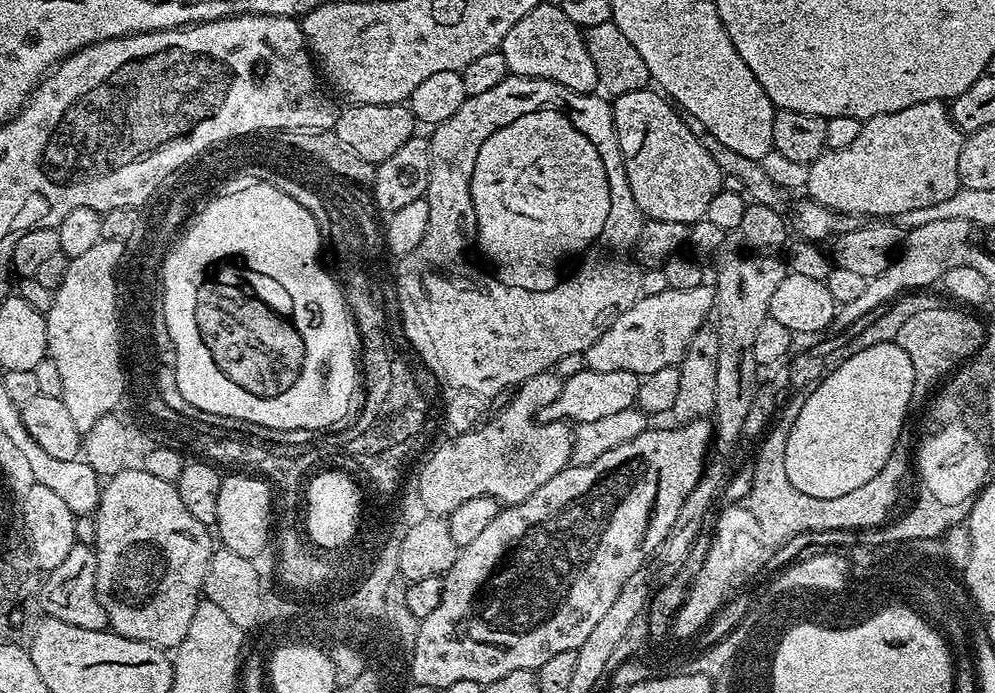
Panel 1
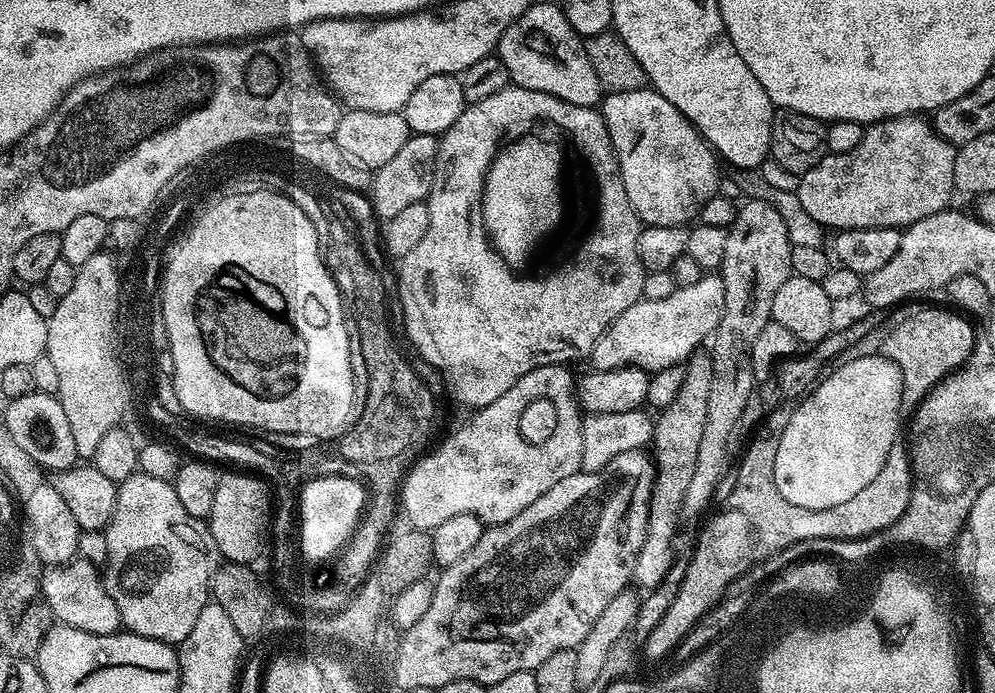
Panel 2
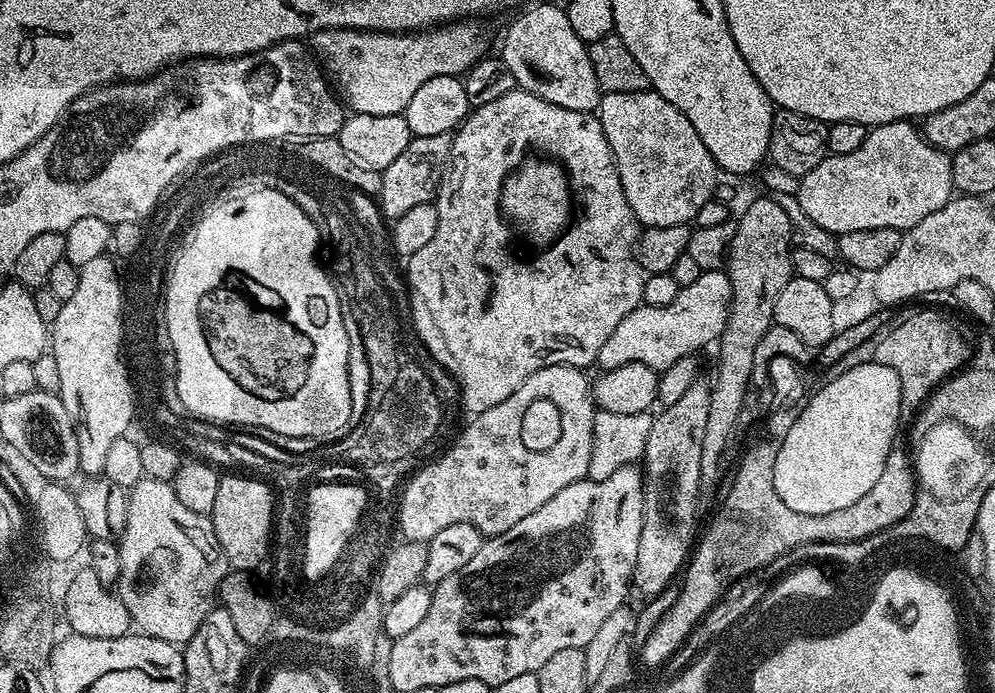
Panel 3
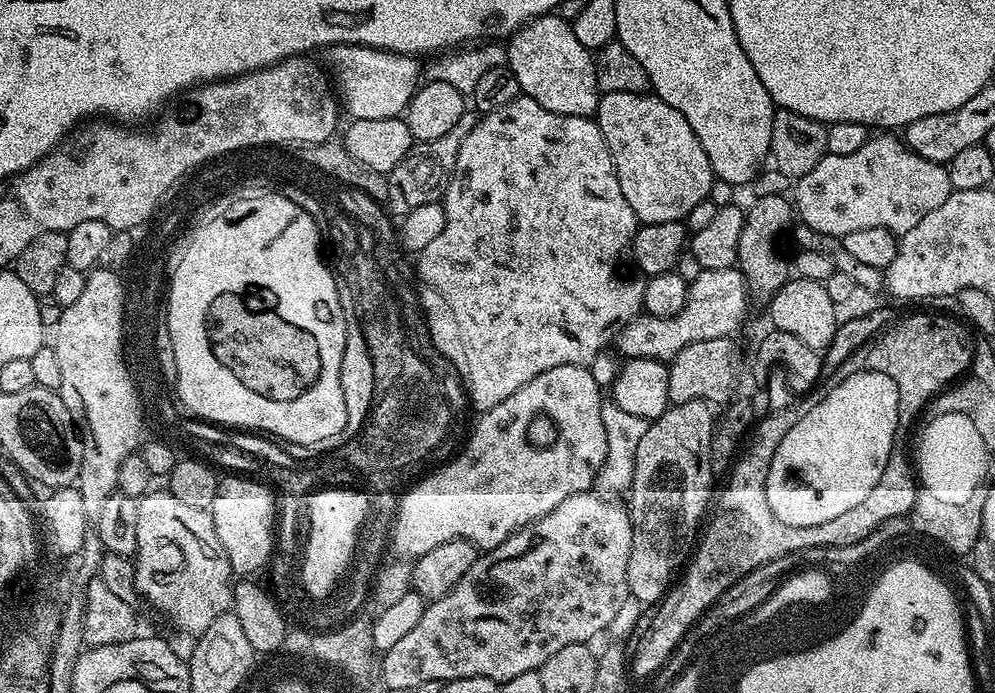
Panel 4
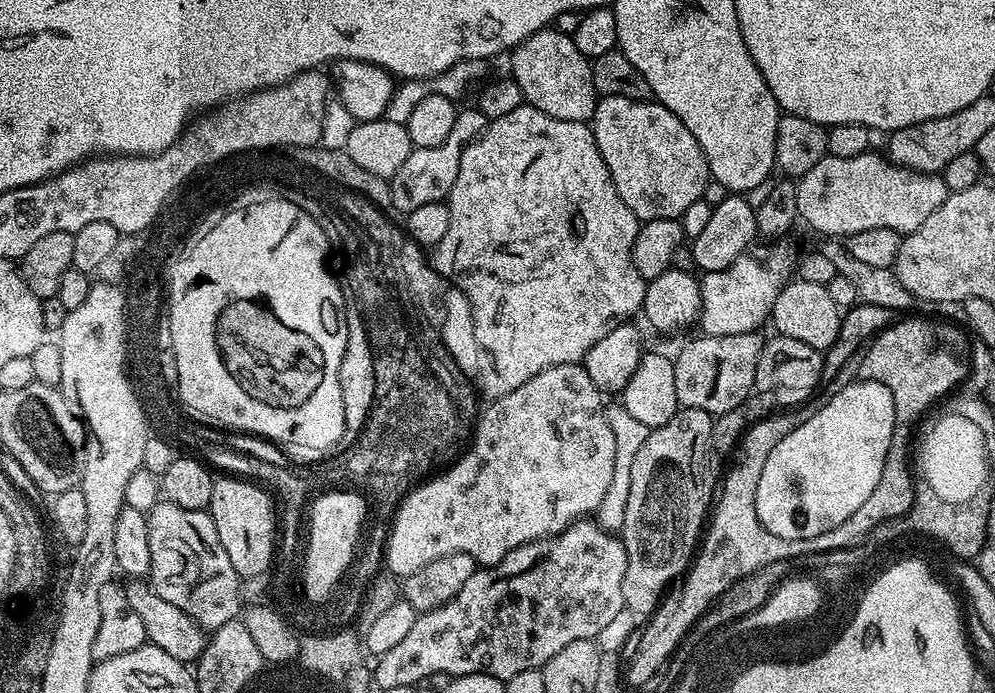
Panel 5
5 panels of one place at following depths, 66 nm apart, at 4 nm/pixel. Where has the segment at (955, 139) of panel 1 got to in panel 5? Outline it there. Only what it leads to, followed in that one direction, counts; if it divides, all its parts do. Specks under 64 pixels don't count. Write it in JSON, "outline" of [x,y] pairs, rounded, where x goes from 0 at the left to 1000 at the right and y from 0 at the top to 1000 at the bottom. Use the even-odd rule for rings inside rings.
{"outline":[[[879,216],[862,222],[858,228],[838,228],[831,224],[810,253],[803,255],[800,266],[802,280],[802,313],[809,317],[828,343],[851,343],[854,338],[862,338],[862,332],[878,332],[889,329],[906,338],[923,332],[947,291],[955,281],[948,253],[936,248],[916,248],[914,242],[906,242],[895,235],[891,224],[884,225]]]}

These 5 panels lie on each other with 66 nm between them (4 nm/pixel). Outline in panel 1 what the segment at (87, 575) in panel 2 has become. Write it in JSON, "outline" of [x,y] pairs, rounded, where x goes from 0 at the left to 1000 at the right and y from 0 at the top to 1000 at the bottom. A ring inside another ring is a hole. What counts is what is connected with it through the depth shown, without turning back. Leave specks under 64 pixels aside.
{"outline":[[[75,785],[61,814],[43,833],[38,872],[45,890],[70,898],[70,903],[99,912],[109,906],[107,883],[103,880],[96,856],[96,792],[93,786]]]}

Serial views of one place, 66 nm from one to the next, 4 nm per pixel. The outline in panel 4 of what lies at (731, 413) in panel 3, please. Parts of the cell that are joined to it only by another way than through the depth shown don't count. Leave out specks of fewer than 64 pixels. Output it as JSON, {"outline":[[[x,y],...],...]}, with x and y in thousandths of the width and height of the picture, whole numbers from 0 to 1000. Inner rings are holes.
{"outline":[[[773,280],[759,286],[751,296],[746,326],[746,343],[742,343],[740,381],[748,403],[752,405],[752,426],[764,442],[771,442],[780,420],[794,403],[794,381],[780,356],[784,352],[784,339],[798,317],[798,294],[791,281]]]}

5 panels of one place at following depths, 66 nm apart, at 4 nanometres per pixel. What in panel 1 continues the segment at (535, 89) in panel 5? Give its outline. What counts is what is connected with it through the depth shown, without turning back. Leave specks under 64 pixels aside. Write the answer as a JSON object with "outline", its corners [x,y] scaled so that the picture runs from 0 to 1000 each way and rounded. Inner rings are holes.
{"outline":[[[545,3],[533,14],[525,32],[517,32],[501,72],[509,84],[514,108],[556,115],[578,133],[600,131],[603,118],[601,101],[597,101],[593,72],[589,72],[587,48],[573,32],[573,26],[569,26],[562,4]]]}

